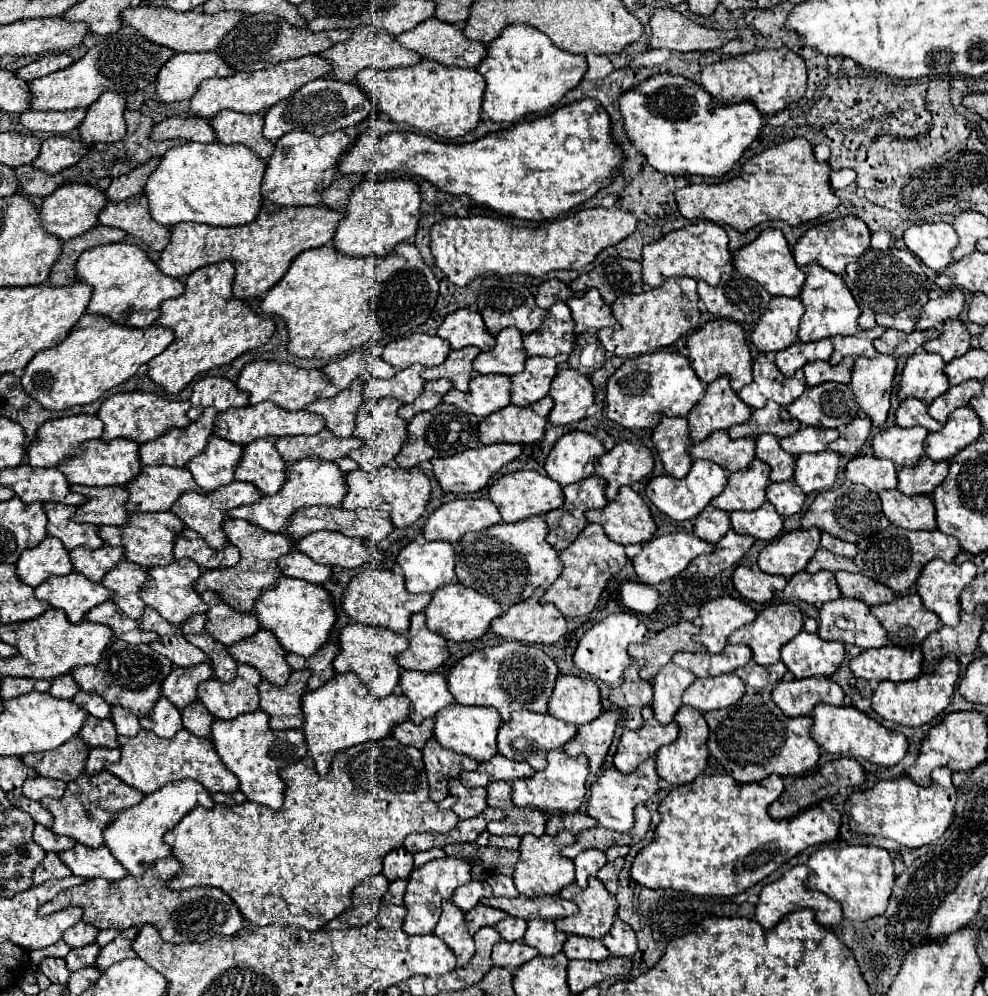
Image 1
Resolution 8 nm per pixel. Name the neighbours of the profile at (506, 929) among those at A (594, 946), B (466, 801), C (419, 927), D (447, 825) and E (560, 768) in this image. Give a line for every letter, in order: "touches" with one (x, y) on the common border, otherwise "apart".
A: apart
B: apart
C: apart
D: apart
E: apart

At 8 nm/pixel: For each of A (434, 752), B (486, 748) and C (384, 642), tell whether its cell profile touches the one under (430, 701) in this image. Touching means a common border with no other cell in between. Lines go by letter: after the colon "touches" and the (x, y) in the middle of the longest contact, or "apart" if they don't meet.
A: apart
B: touches (442, 709)
C: touches (399, 680)

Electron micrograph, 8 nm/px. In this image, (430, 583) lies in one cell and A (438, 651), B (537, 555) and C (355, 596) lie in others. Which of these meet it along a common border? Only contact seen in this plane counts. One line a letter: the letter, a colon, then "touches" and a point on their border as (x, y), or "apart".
A: apart
B: touches (455, 563)
C: touches (407, 590)

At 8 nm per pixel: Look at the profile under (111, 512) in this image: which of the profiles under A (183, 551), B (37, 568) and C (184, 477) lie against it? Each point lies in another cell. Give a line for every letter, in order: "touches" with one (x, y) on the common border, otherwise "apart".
A: apart
B: apart
C: touches (127, 499)

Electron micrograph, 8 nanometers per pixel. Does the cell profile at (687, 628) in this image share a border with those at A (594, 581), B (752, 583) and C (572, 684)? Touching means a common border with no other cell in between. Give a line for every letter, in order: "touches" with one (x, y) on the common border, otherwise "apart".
A: apart
B: apart
C: apart

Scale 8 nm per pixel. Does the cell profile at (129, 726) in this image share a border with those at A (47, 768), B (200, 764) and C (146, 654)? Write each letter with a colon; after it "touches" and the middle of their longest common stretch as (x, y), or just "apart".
A: apart
B: touches (130, 736)
C: touches (127, 708)

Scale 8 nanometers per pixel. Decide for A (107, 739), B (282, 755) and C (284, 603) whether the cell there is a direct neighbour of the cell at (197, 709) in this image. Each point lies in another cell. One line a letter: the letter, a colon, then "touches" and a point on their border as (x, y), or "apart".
A: apart
B: touches (211, 727)
C: apart

